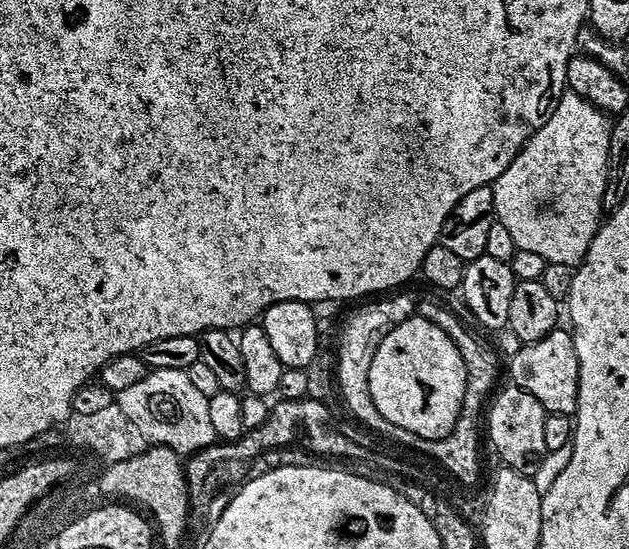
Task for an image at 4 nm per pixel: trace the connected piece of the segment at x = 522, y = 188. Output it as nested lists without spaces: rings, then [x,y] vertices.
[[[566,89],[562,91],[561,96],[557,99],[557,103],[550,111],[545,124],[529,138],[523,145],[523,149],[519,149],[515,161],[511,161],[511,165],[507,165],[507,169],[503,169],[503,173],[499,173],[499,177],[491,185],[493,188],[493,213],[496,222],[502,223],[511,232],[511,238],[515,241],[519,251],[539,253],[539,257],[543,257],[546,263],[558,263],[571,268],[576,268],[577,264],[580,263],[581,258],[587,253],[587,249],[595,237],[597,228],[603,222],[601,202],[603,201],[603,189],[607,185],[607,145],[611,145],[610,126],[611,119],[608,114],[601,111],[591,101],[584,99],[579,93]]]

